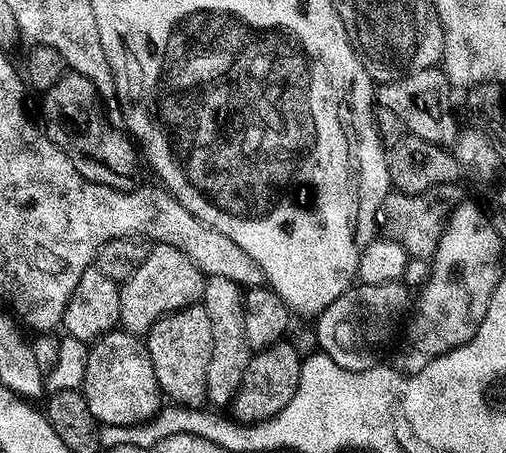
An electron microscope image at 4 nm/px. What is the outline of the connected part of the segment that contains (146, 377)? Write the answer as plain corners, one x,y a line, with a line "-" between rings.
116,329
94,340
89,348
81,390
85,405
89,405
89,413
93,413
96,423
104,427
150,424
150,419
160,414
165,396
157,385
157,373
153,373
153,361
147,352
146,342
140,336

